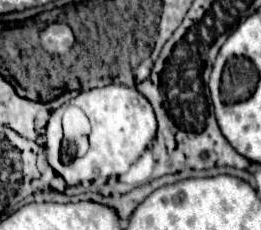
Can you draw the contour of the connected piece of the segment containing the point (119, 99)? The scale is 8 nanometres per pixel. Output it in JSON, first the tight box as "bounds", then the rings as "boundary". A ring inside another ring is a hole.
{"bounds":[44,85,156,185],"boundary":[[[106,85],[90,91],[78,93],[74,99],[70,99],[72,105],[78,105],[82,111],[86,111],[86,117],[90,119],[90,149],[84,157],[74,155],[72,151],[62,151],[62,131],[56,127],[56,119],[60,115],[50,117],[44,137],[44,149],[48,155],[48,165],[68,183],[68,185],[80,185],[82,181],[94,181],[98,177],[112,177],[112,175],[124,175],[130,165],[146,151],[148,143],[156,137],[156,117],[154,111],[144,95],[140,95],[136,89],[126,85]]]}

